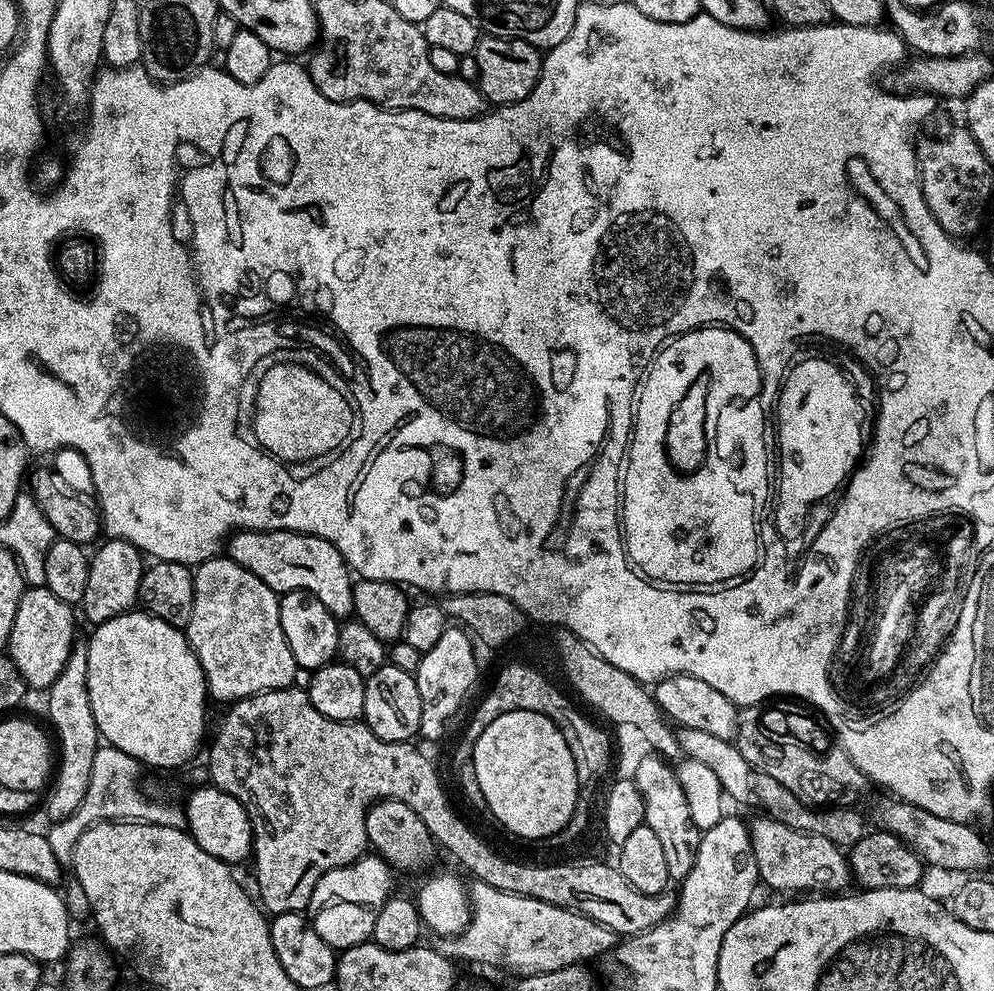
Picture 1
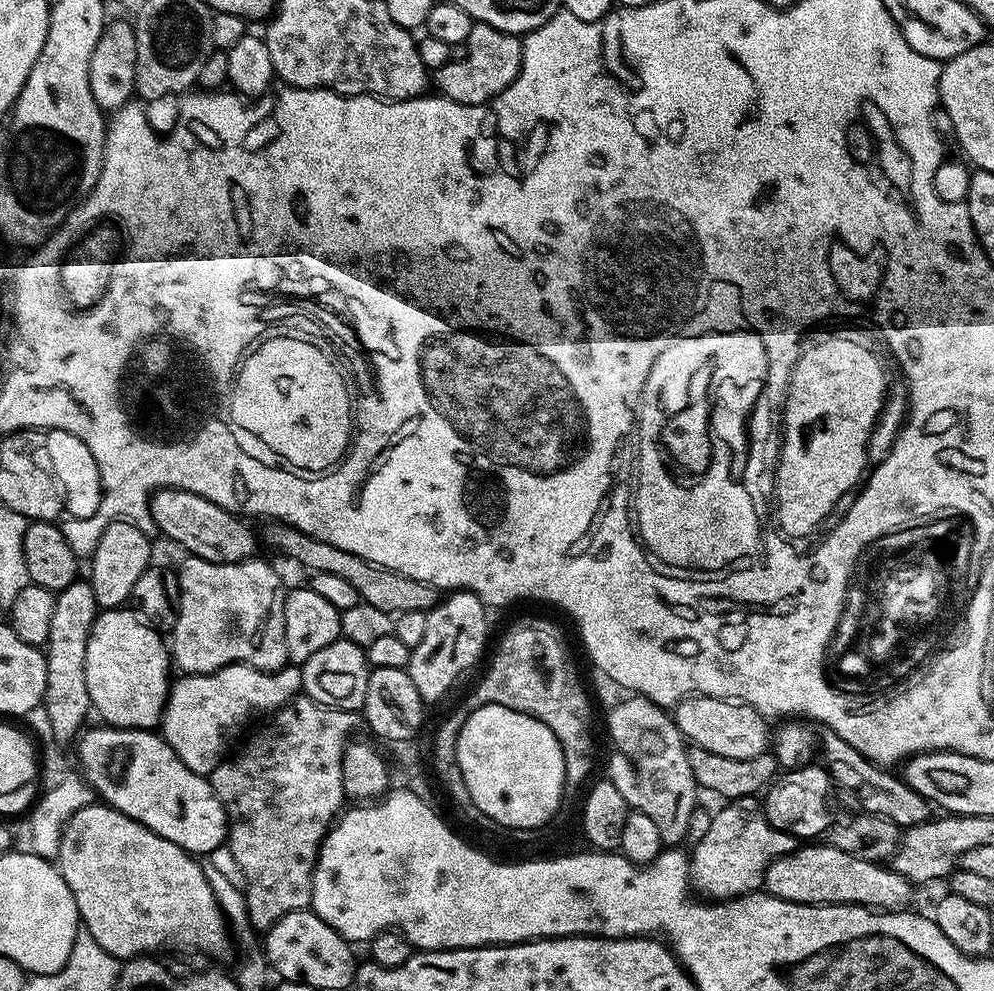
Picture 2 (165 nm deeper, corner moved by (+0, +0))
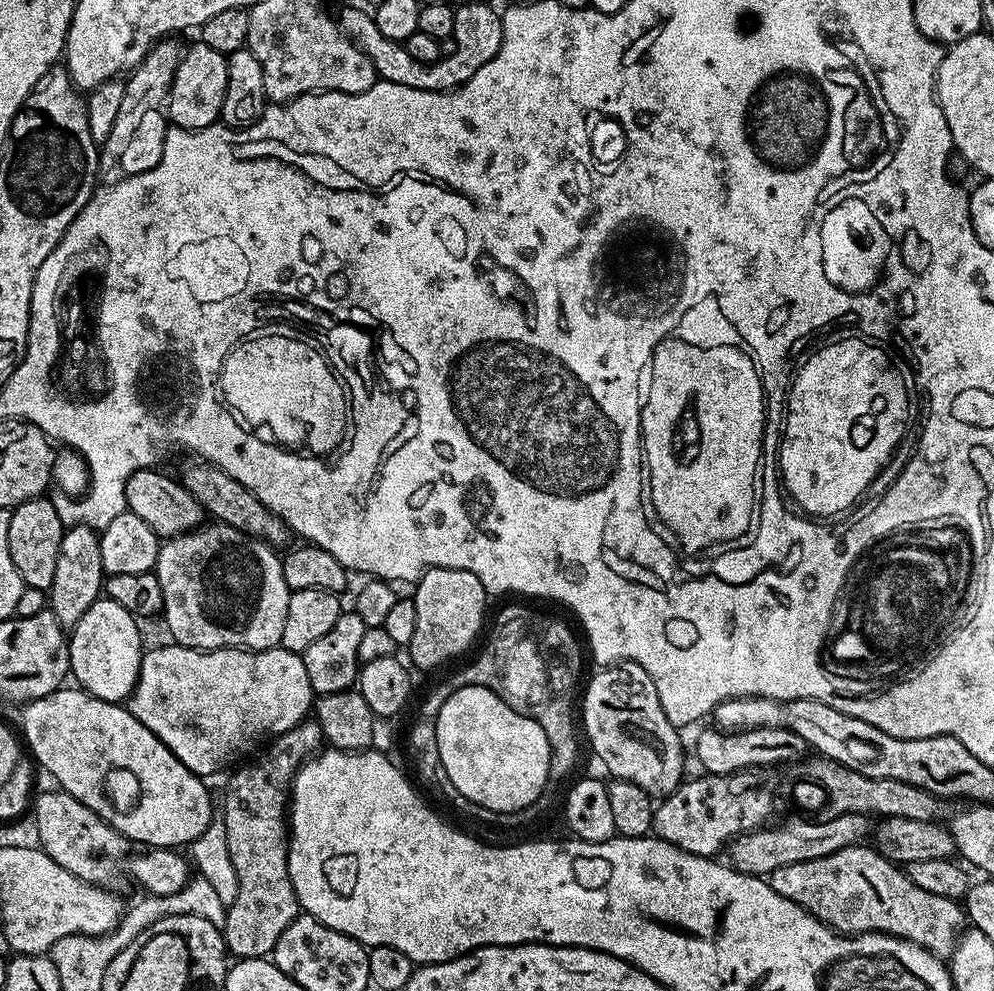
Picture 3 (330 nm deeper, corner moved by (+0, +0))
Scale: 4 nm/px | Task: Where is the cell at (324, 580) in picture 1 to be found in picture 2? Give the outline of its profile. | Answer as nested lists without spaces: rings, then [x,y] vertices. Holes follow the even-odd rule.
[[[162,488],[152,493],[150,511],[155,531],[169,536],[174,543],[190,556],[197,556],[206,562],[237,564],[253,559],[257,555],[258,536],[251,532],[239,515],[227,512],[222,506],[202,498],[198,494],[181,492],[174,488]]]

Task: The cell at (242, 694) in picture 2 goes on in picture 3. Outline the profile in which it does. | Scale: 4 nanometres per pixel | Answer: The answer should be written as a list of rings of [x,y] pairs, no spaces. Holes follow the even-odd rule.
[[[175,642],[167,643],[168,644],[162,645],[161,648],[152,648],[149,652],[147,649],[147,651],[141,655],[140,673],[136,679],[136,688],[133,689],[130,697],[130,711],[132,711],[132,713],[138,717],[191,772],[195,772],[196,775],[201,778],[208,778],[211,772],[222,771],[227,764],[233,763],[232,765],[235,765],[237,762],[243,761],[249,754],[257,751],[256,743],[258,743],[259,740],[265,739],[264,741],[267,741],[269,738],[281,736],[283,732],[289,732],[295,724],[300,723],[301,720],[309,715],[310,709],[313,707],[314,693],[310,686],[310,677],[306,675],[304,658],[299,652],[291,652],[279,646],[264,648],[260,652],[245,650],[243,648],[214,648],[211,650],[201,650],[198,648],[184,648],[182,645]]]

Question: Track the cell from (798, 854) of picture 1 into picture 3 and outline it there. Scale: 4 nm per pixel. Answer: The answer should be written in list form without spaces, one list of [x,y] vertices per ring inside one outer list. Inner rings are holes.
[[[867,843],[826,854],[826,858],[778,866],[766,879],[782,898],[790,898],[790,902],[802,906],[835,932],[885,932],[914,942],[941,958],[951,957],[966,920],[957,901],[918,890],[903,867],[893,864]]]

